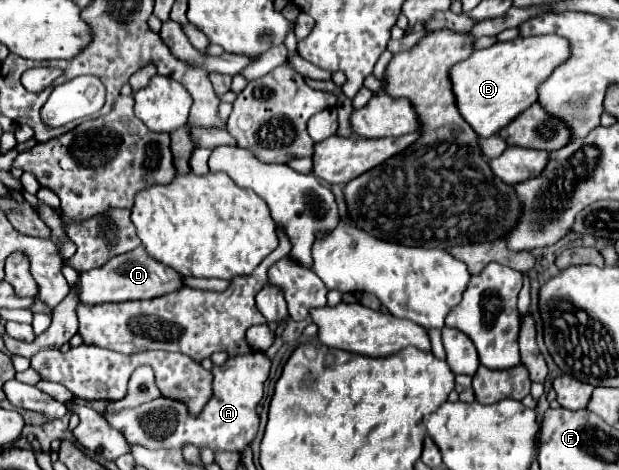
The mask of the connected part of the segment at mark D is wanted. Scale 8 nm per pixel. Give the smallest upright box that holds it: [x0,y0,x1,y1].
[77,246,183,304]

